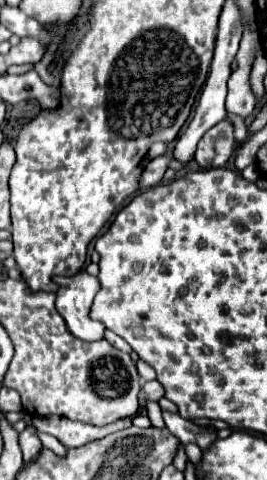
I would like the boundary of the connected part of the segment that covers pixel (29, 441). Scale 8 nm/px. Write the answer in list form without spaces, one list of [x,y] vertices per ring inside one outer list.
[[[25,413],[25,421],[29,423],[29,427],[23,433],[19,433],[19,445],[21,445],[21,451],[23,451],[25,463],[29,463],[33,457],[37,457],[37,453],[41,451],[43,445],[39,441],[39,437],[35,435],[35,427],[31,423],[31,415],[29,413]]]

